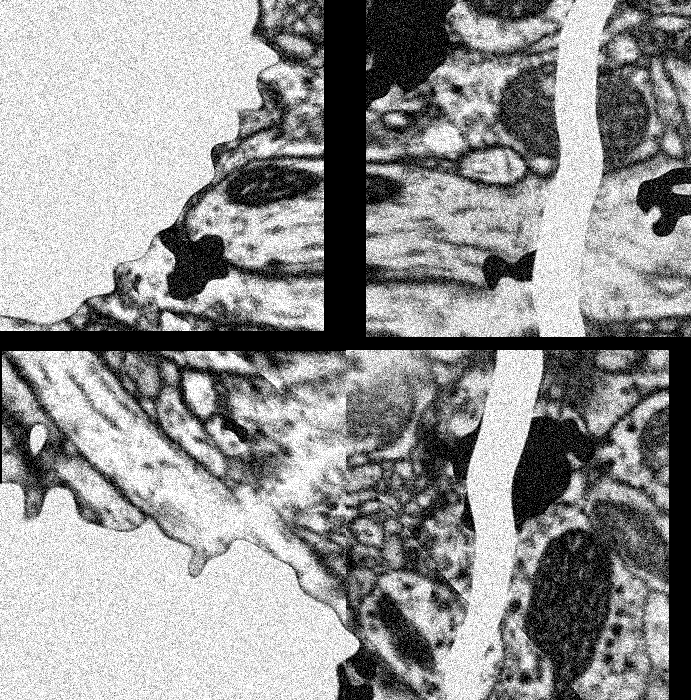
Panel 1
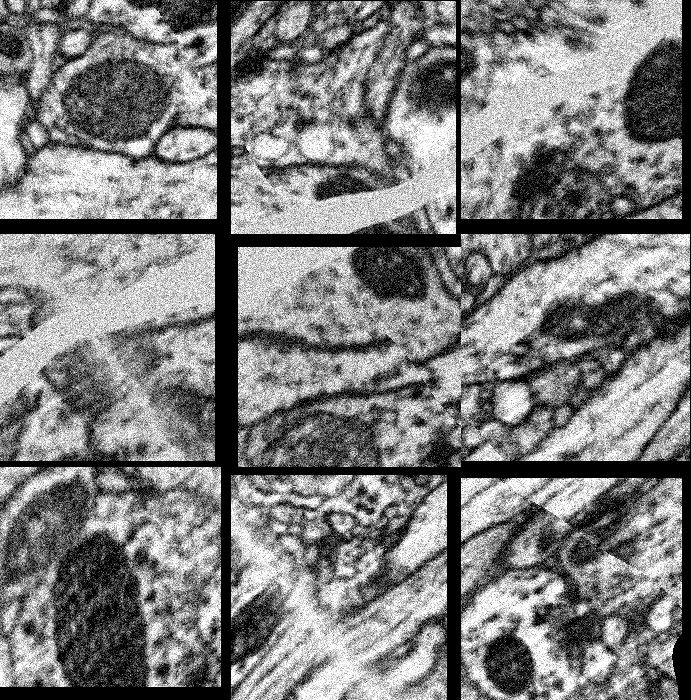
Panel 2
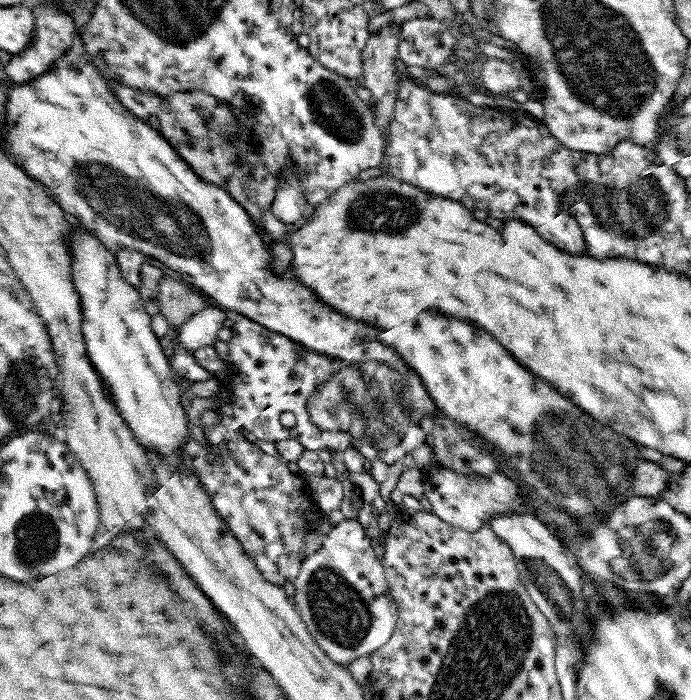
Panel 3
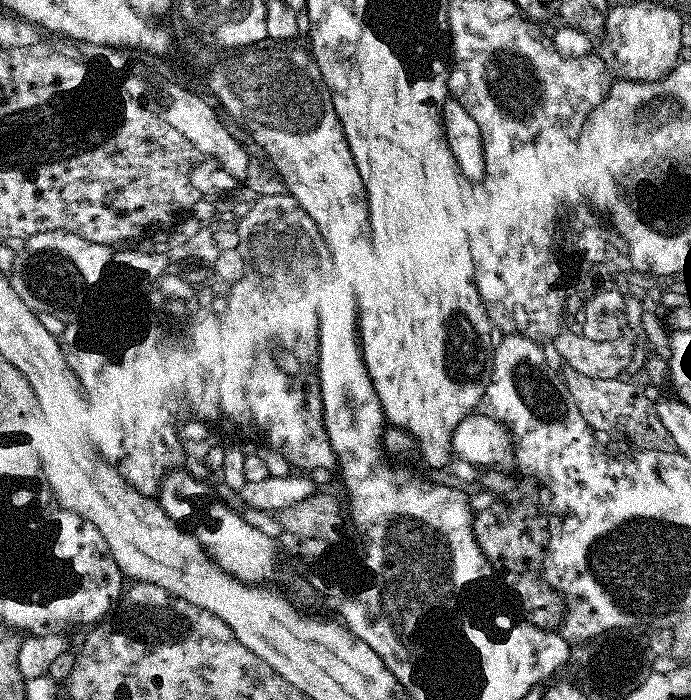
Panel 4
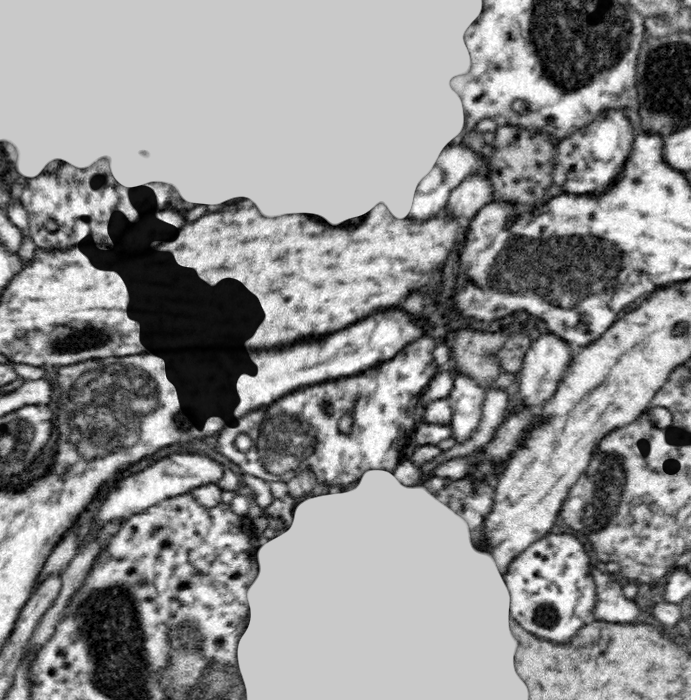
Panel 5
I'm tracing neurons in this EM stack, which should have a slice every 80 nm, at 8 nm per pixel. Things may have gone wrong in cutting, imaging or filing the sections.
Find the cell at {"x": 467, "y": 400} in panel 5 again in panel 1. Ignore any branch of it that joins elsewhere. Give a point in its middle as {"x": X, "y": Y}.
{"x": 198, "y": 390}

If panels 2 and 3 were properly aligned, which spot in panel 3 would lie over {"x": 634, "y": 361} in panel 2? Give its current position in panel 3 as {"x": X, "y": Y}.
{"x": 106, "y": 245}

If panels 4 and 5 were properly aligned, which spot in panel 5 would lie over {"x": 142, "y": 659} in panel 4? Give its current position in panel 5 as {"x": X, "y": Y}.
{"x": 638, "y": 513}

